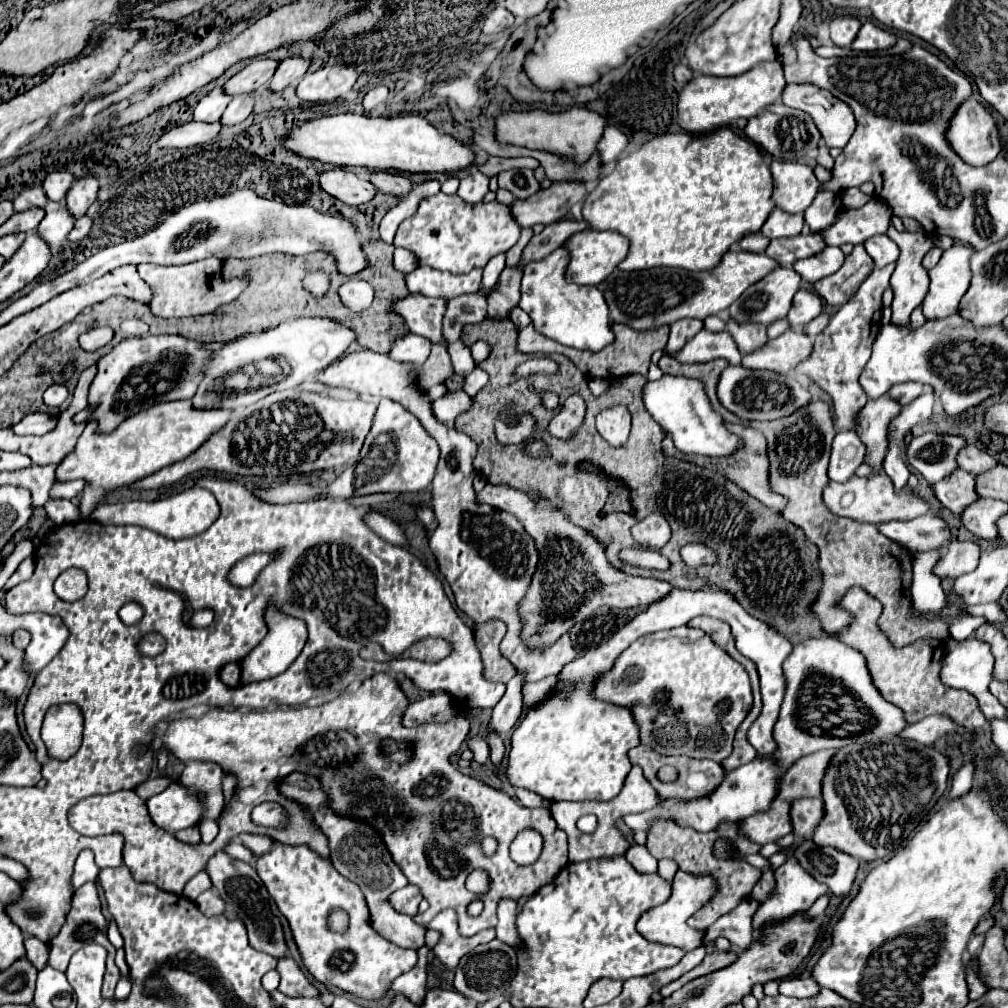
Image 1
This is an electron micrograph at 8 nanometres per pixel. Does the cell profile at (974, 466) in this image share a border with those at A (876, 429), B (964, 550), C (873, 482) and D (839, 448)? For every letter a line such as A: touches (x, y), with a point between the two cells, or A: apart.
A: apart
B: apart
C: apart
D: apart

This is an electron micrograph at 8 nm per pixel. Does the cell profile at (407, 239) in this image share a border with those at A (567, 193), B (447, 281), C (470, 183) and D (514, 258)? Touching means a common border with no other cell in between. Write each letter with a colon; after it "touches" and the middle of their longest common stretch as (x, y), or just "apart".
A: touches (513, 218)
B: touches (448, 271)
C: touches (466, 201)
D: touches (515, 242)

